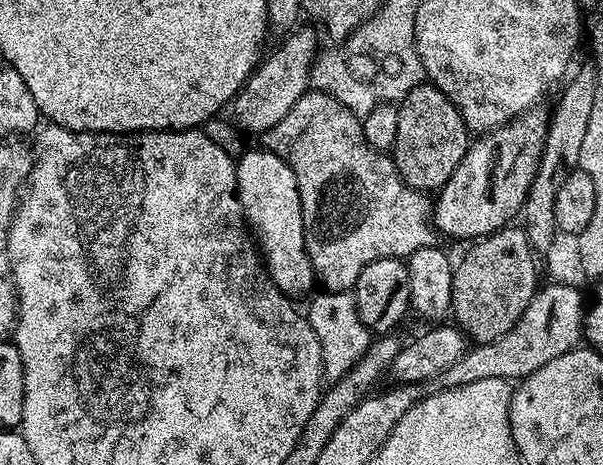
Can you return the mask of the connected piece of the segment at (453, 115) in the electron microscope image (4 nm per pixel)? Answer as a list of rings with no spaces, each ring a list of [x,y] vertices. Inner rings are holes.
[[[422,83],[398,102],[397,137],[393,150],[395,171],[411,189],[438,191],[442,189],[449,175],[457,171],[457,163],[467,153],[469,130],[461,119],[457,107],[439,88]]]

